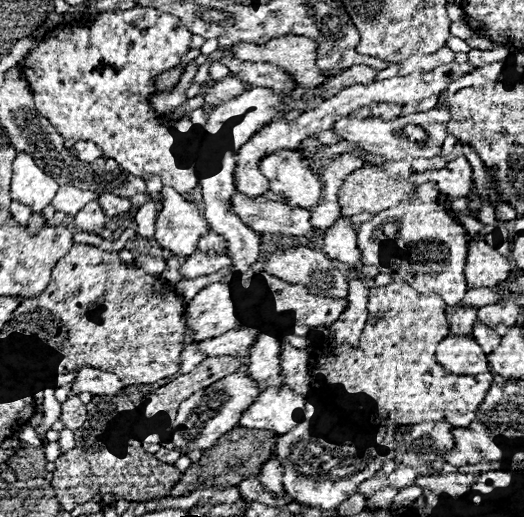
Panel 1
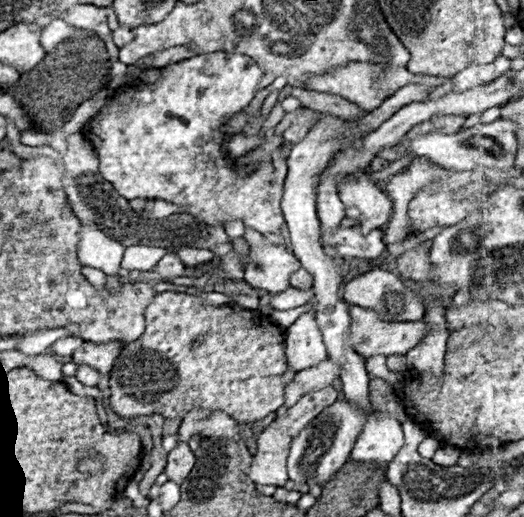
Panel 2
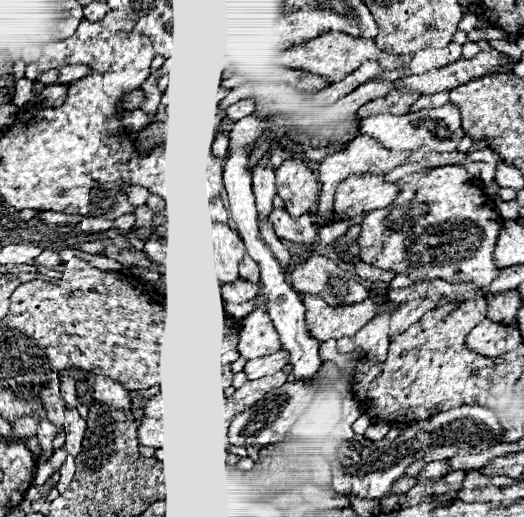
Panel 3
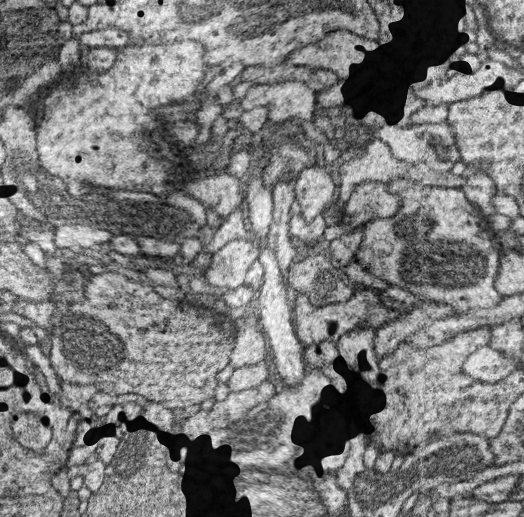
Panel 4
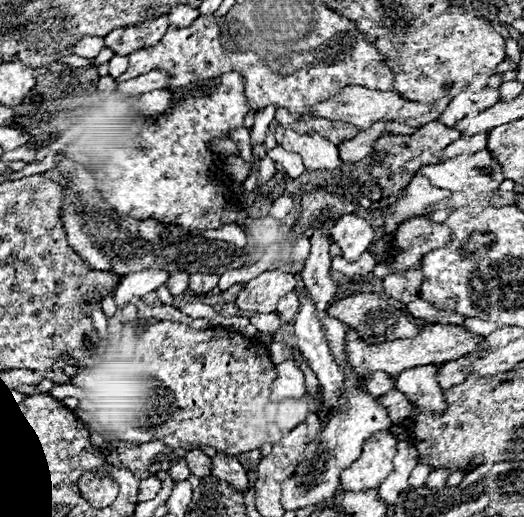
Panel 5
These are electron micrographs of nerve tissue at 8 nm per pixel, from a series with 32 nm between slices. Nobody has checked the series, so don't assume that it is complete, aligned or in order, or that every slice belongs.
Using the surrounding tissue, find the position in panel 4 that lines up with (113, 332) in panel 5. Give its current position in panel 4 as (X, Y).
(54, 270)

